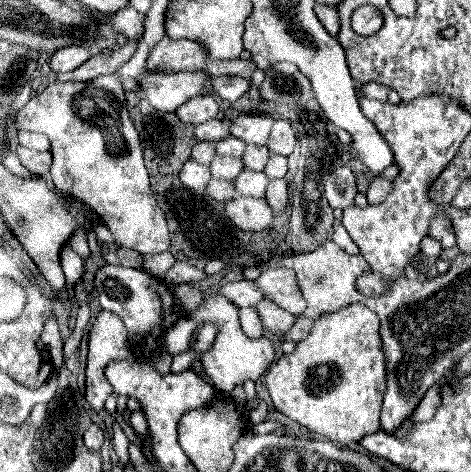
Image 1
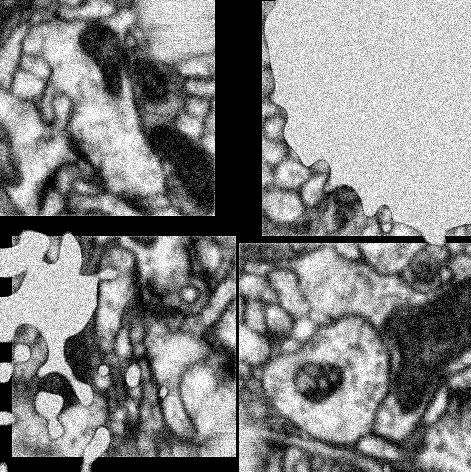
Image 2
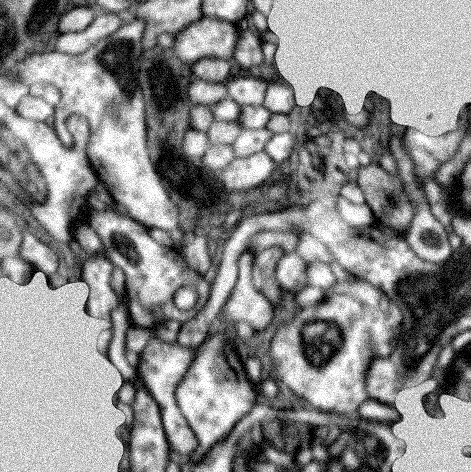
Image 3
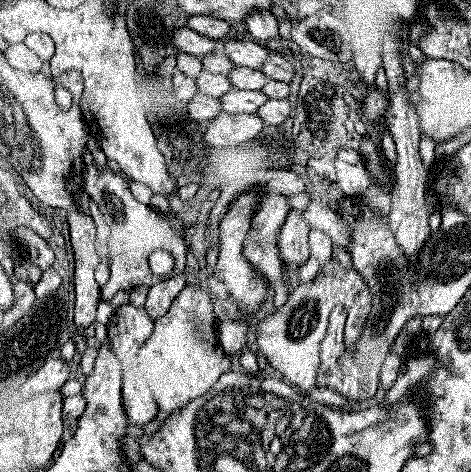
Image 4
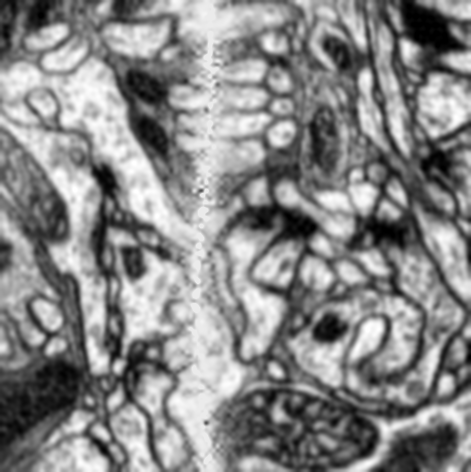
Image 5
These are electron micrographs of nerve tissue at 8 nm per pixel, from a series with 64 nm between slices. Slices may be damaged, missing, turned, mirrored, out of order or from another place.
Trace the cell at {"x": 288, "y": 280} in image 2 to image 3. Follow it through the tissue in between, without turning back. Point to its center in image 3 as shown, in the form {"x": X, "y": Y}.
{"x": 312, "y": 249}

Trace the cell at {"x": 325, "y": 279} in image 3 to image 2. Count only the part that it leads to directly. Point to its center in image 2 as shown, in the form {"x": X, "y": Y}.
{"x": 305, "y": 329}

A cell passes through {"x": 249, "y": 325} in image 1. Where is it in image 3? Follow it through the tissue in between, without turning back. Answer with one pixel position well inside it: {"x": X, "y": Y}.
{"x": 265, "y": 264}

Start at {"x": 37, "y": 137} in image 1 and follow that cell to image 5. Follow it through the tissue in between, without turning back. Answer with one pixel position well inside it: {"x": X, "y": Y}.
{"x": 46, "y": 107}

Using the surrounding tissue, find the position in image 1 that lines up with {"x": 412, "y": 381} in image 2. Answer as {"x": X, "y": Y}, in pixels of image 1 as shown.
{"x": 409, "y": 377}

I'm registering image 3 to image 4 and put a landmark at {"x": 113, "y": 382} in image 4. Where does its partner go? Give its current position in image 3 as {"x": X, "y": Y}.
{"x": 151, "y": 420}

